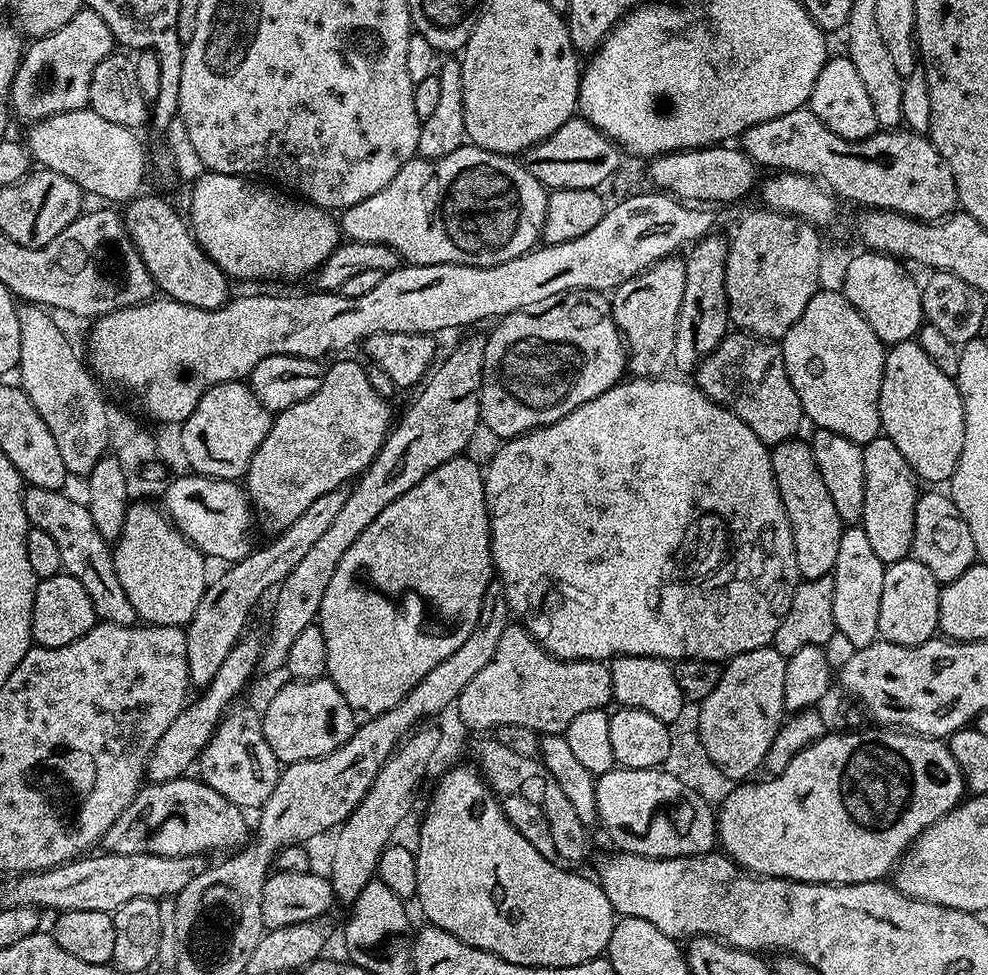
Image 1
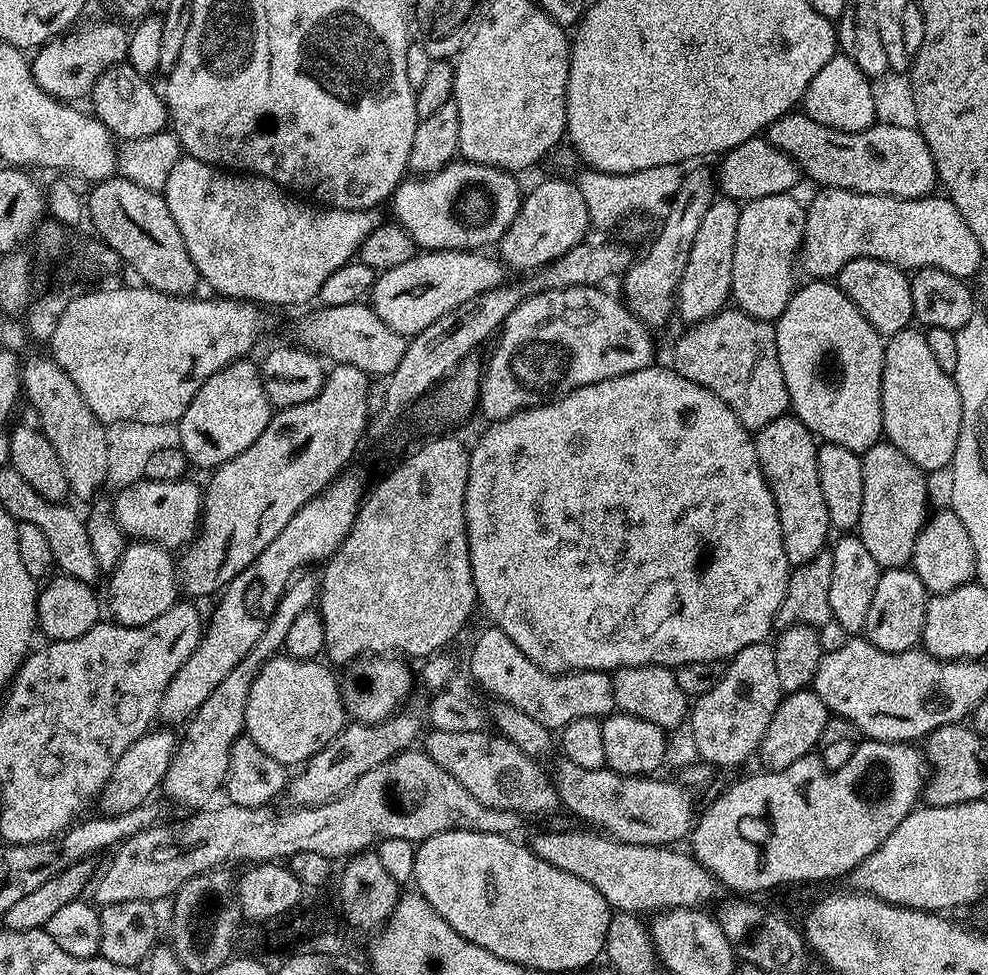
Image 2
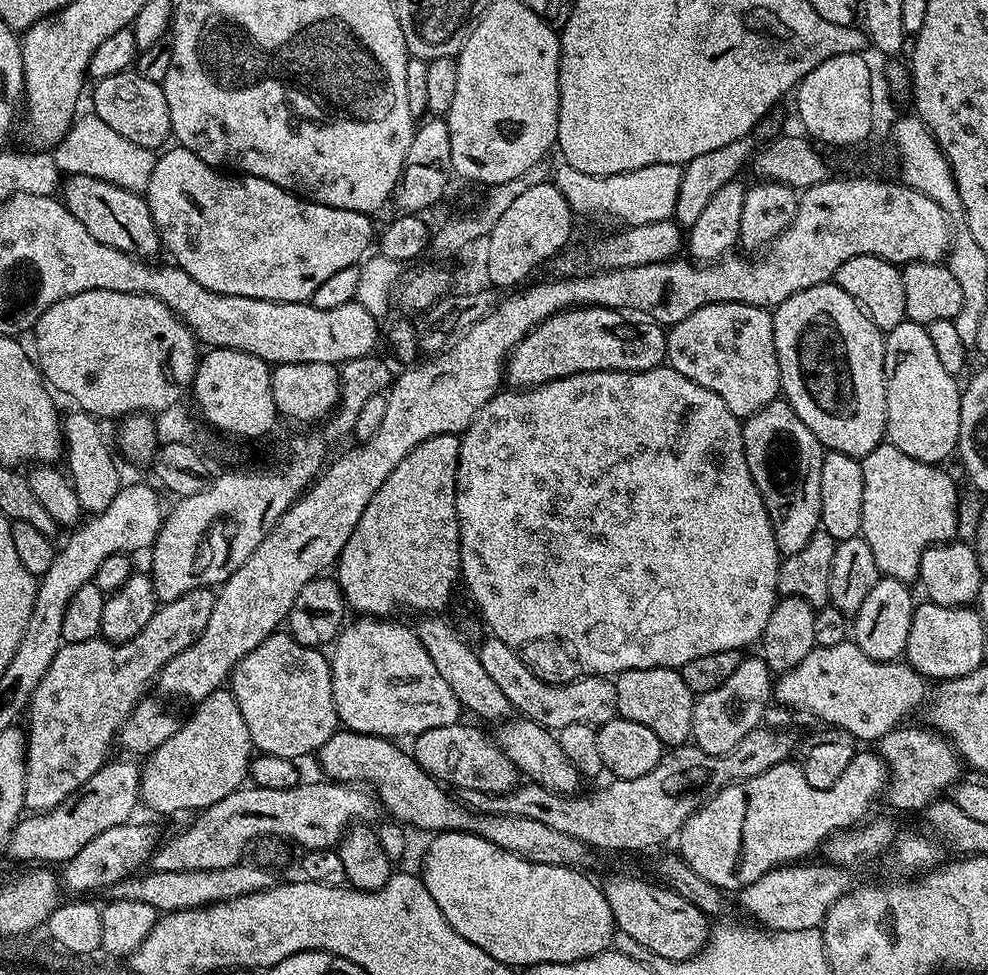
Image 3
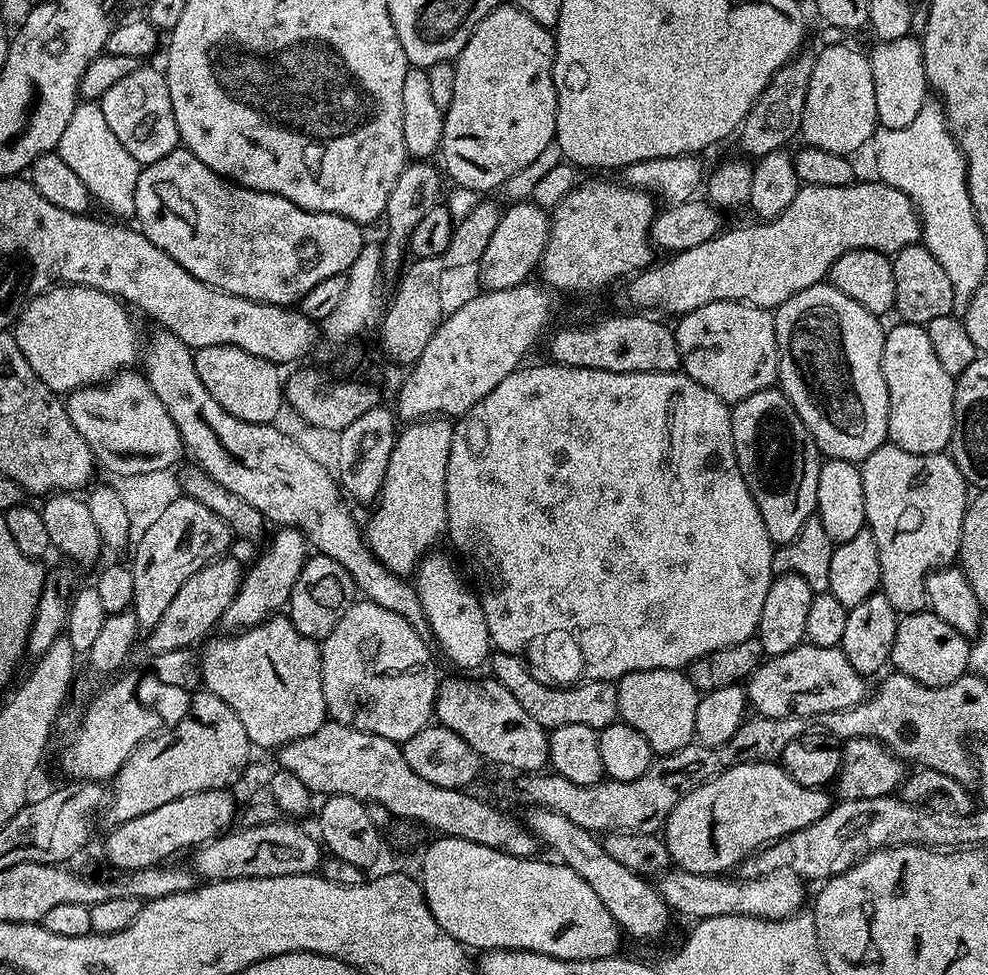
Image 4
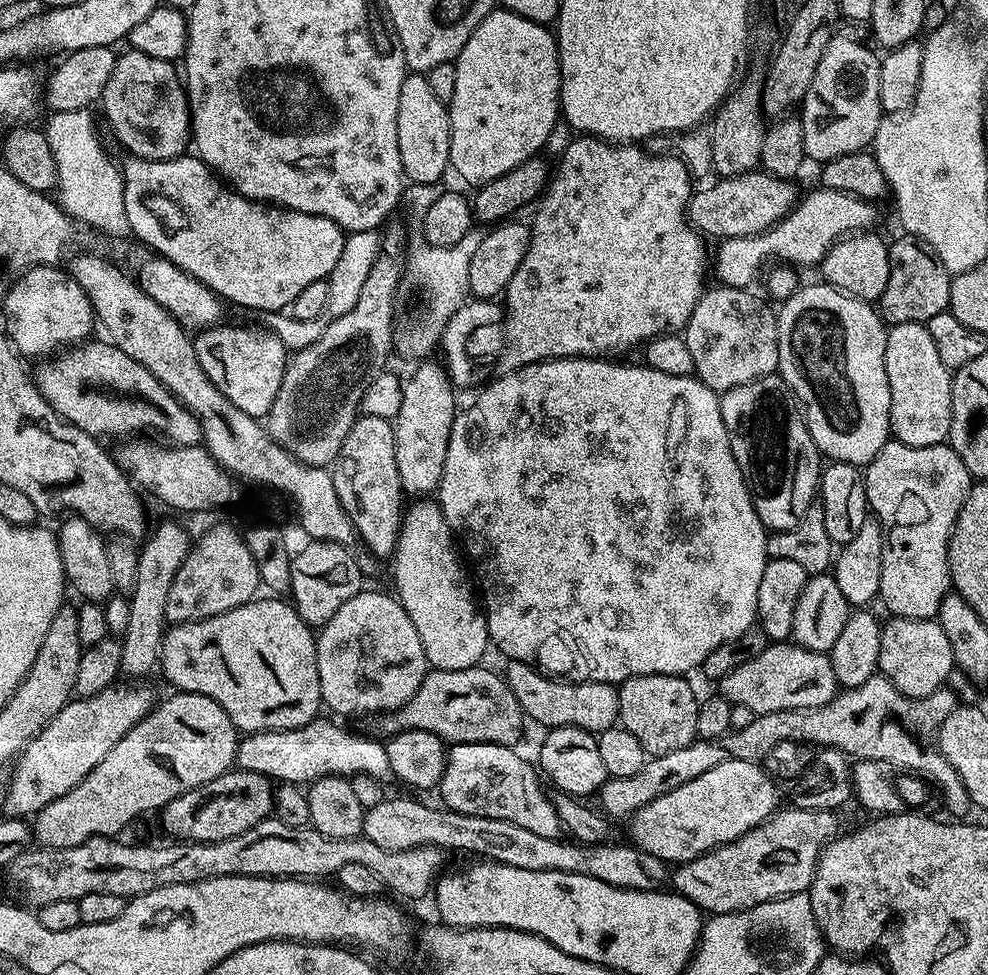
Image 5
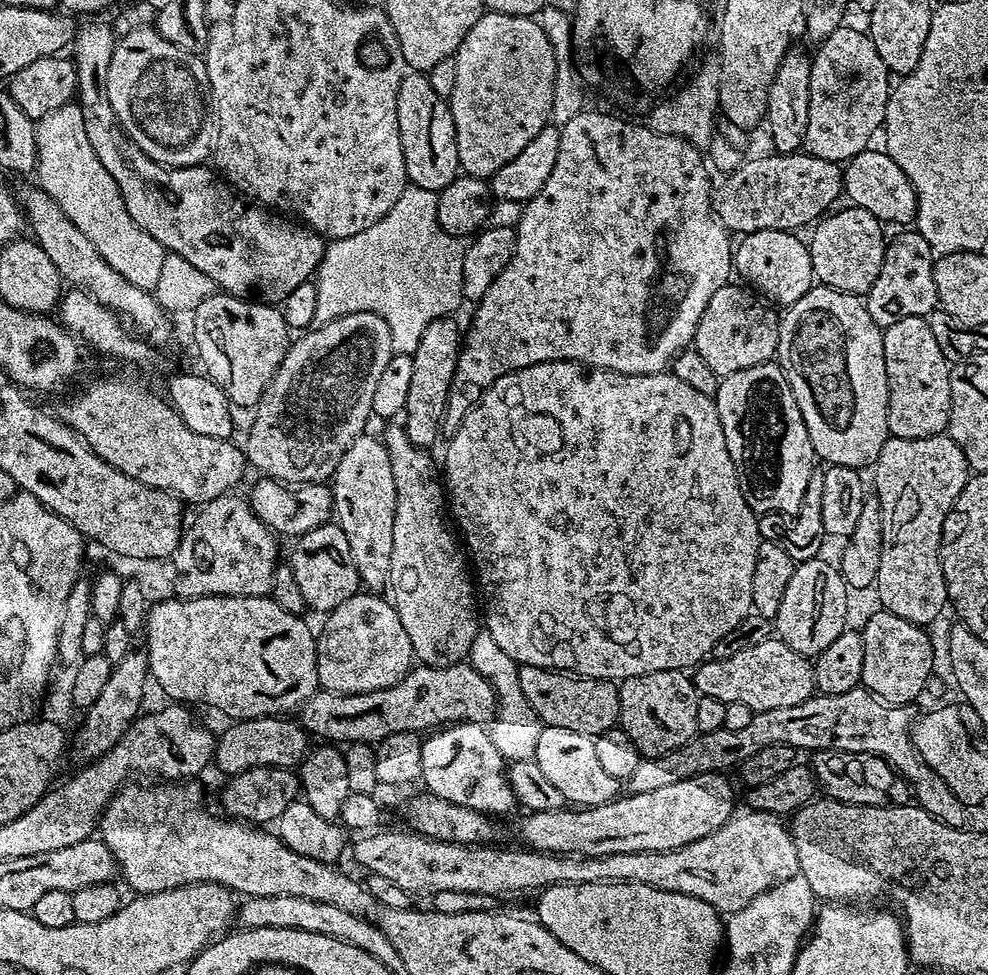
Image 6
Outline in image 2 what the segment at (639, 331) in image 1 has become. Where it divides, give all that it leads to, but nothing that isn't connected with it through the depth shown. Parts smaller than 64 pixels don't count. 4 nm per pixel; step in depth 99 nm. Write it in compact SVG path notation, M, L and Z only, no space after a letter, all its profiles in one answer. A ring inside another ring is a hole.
M692 166L684 172L682 186L678 186L678 194L670 202L663 213L664 225L656 237L651 237L652 245L644 252L644 257L637 259L632 267L624 273L624 293L622 299L628 308L649 329L657 330L674 316L674 301L680 279L686 270L686 261L690 259L690 246L694 246L694 238L698 235L698 226L702 222L702 214L710 210L712 201L718 196L718 180L708 168Z

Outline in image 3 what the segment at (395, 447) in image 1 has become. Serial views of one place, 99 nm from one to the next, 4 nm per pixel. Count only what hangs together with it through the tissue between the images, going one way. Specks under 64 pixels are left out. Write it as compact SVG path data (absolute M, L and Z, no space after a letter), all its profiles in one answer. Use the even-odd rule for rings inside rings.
M218 690L205 700L195 705L192 717L181 723L180 729L158 750L148 753L140 769L140 800L143 807L152 812L192 812L203 810L222 802L226 794L234 794L234 790L245 787L249 779L249 765L254 756L250 730L246 730L246 722L238 710L238 702L231 691Z

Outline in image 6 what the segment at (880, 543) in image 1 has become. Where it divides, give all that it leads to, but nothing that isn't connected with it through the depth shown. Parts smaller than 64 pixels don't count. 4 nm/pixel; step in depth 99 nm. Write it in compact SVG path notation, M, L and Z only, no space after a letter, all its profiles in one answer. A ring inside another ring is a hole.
M941 434L939 436L931 436L930 438L918 438L911 440L910 438L898 438L889 435L888 440L882 446L882 450L878 454L874 465L876 471L876 488L874 495L878 498L880 509L882 510L882 562L878 562L878 578L874 585L874 593L880 599L879 607L890 614L898 614L898 618L906 618L906 622L928 626L931 620L936 620L940 616L940 611L946 608L948 604L948 591L946 590L946 578L942 570L942 562L940 561L940 539L942 538L942 526L946 522L946 518L950 514L950 510L954 506L954 502L958 498L958 494L962 494L962 490L966 486L970 475L968 467L968 459L966 454L962 454L962 450L953 442L951 436Z

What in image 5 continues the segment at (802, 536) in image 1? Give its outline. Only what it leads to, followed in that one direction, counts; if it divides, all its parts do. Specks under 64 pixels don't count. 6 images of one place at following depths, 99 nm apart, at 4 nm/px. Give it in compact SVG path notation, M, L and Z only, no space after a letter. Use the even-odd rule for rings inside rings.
M778 374L763 376L754 382L734 386L720 396L722 422L726 422L726 434L730 438L730 450L738 462L752 495L754 510L764 523L765 529L772 532L785 532L794 526L806 514L810 502L817 499L822 471L822 453L812 441L803 411L788 384Z

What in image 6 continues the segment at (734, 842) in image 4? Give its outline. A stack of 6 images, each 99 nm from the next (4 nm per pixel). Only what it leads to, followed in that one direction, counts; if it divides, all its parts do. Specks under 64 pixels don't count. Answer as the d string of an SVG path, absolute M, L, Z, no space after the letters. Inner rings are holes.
M698 774L674 786L661 786L647 794L628 792L593 808L565 806L558 810L528 812L520 820L519 843L533 852L605 856L638 850L678 850L706 834L714 834L737 811L736 792L727 775Z

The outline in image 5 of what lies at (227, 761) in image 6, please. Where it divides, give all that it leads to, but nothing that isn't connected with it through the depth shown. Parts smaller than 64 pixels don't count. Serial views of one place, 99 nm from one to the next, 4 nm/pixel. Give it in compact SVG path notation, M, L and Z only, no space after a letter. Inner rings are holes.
M317 718L311 720L304 728L294 730L266 730L265 732L250 732L241 739L236 751L236 764L245 772L262 774L273 782L283 784L295 784L307 786L313 784L323 776L346 776L354 777L360 775L369 776L381 782L387 781L387 777L393 775L390 768L390 758L386 756L384 744L371 735L359 736L356 732L347 732L340 724L332 720Z

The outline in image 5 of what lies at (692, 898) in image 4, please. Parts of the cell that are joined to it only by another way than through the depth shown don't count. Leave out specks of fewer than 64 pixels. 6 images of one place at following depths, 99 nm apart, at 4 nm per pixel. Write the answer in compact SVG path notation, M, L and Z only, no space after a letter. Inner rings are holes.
M408 796L386 798L364 813L365 840L377 843L382 850L410 850L429 844L436 848L456 852L473 852L473 857L483 858L493 864L518 866L522 870L554 870L570 874L586 874L598 878L610 886L642 890L661 891L669 883L670 868L662 858L646 854L641 848L610 842L608 844L581 844L564 840L551 840L514 826L514 822L502 822L502 818L482 818L474 814L458 814L449 808L431 808L420 800Z

